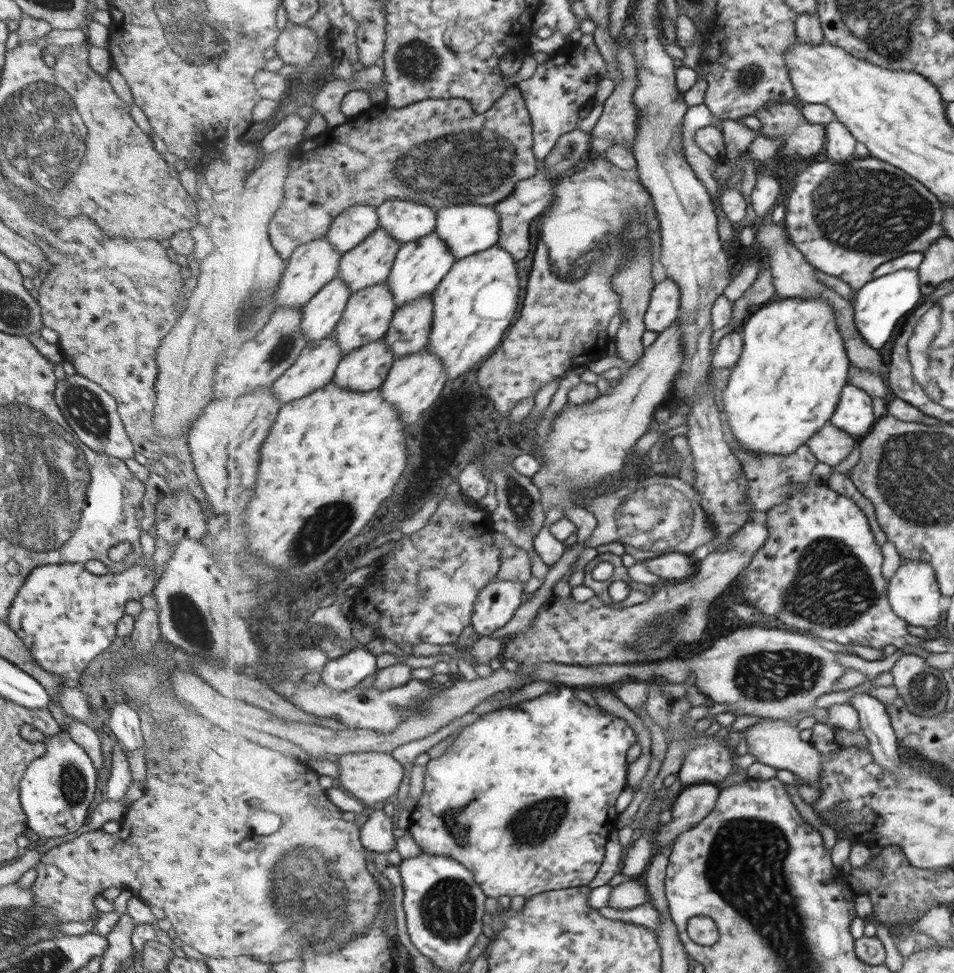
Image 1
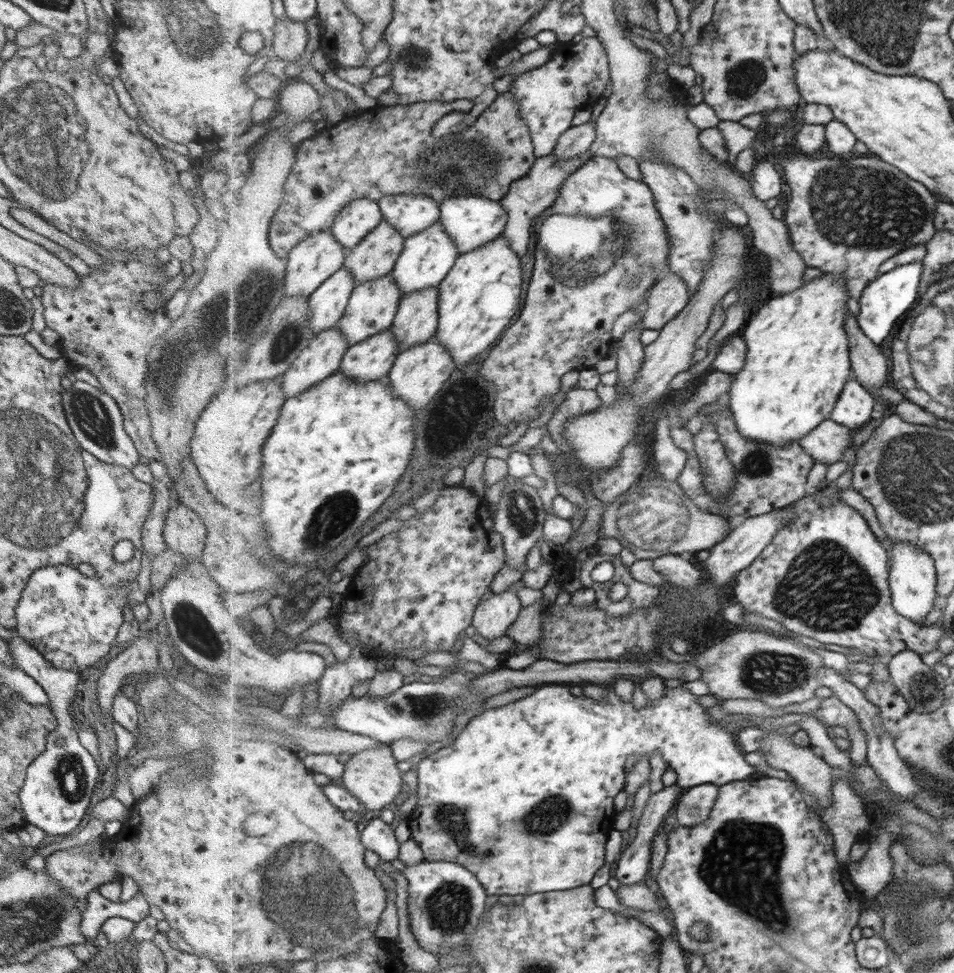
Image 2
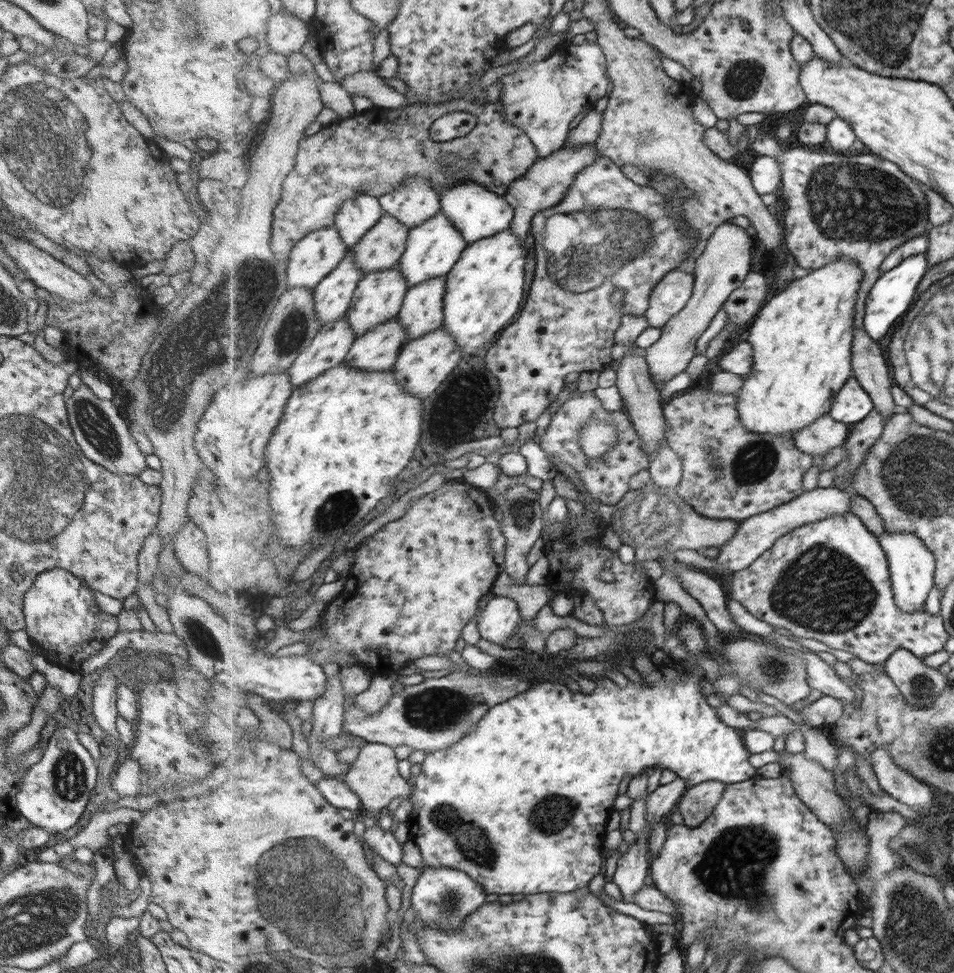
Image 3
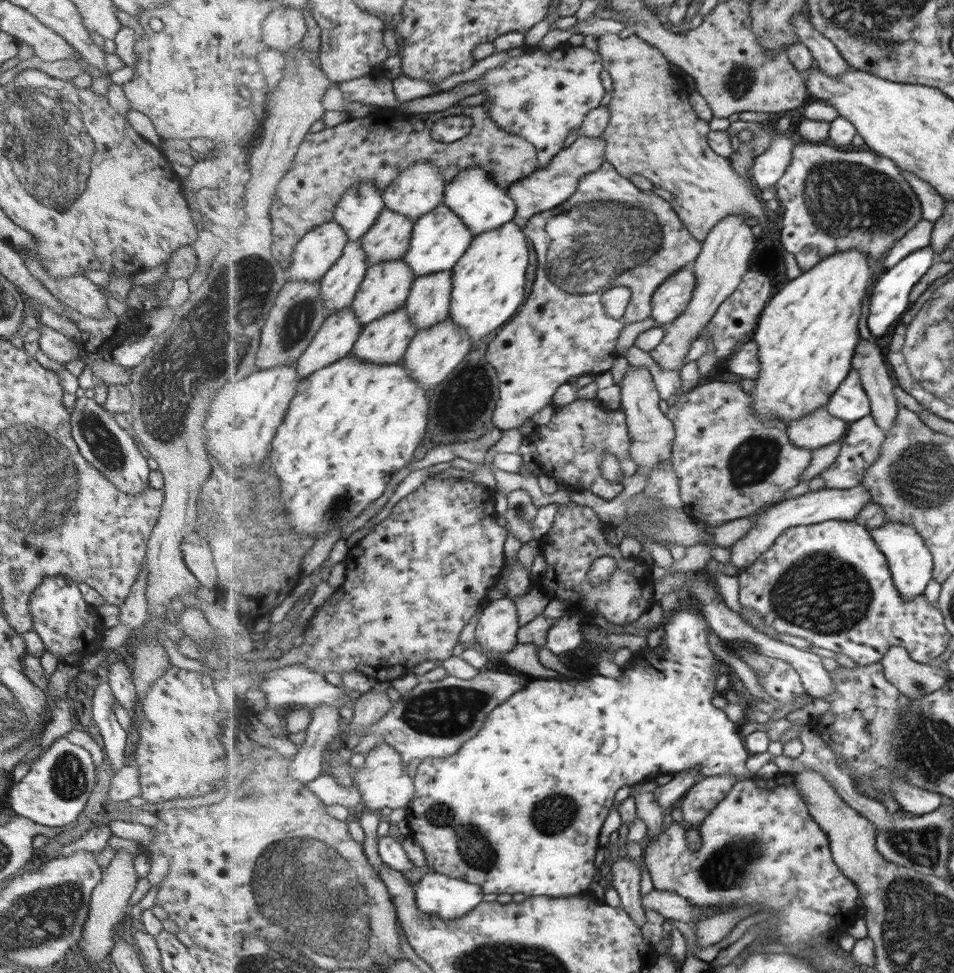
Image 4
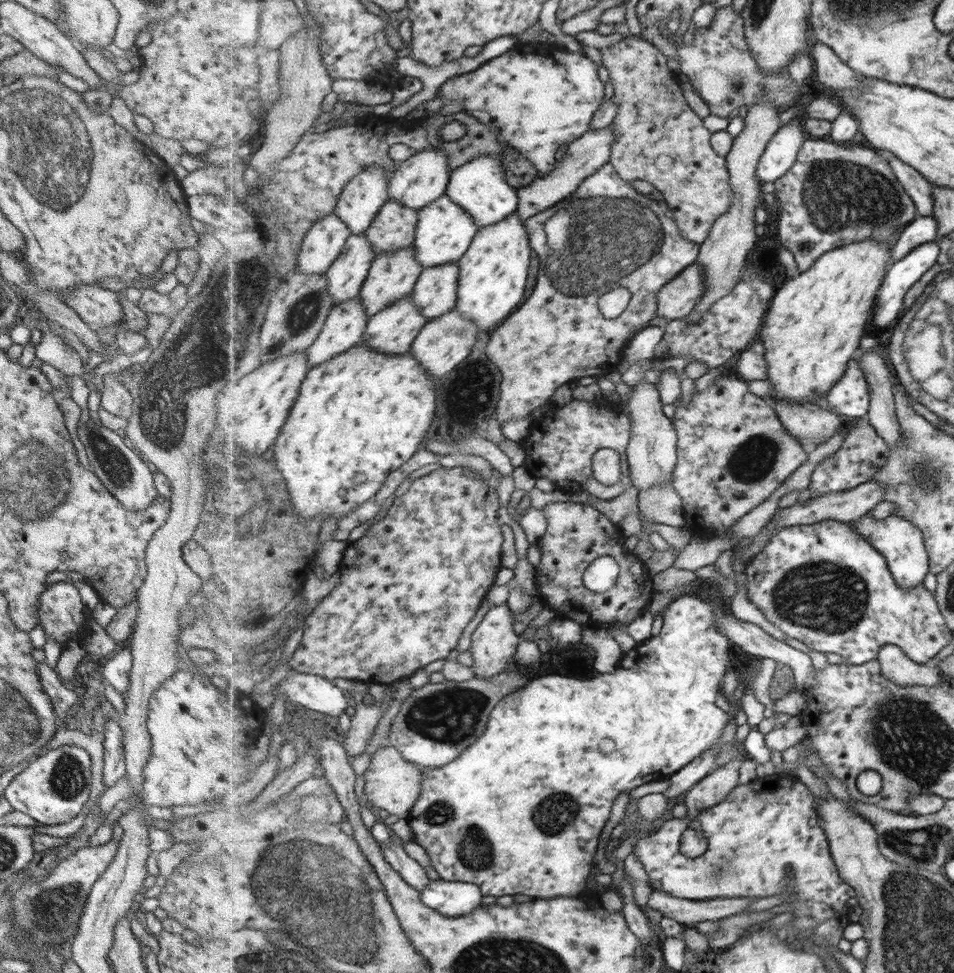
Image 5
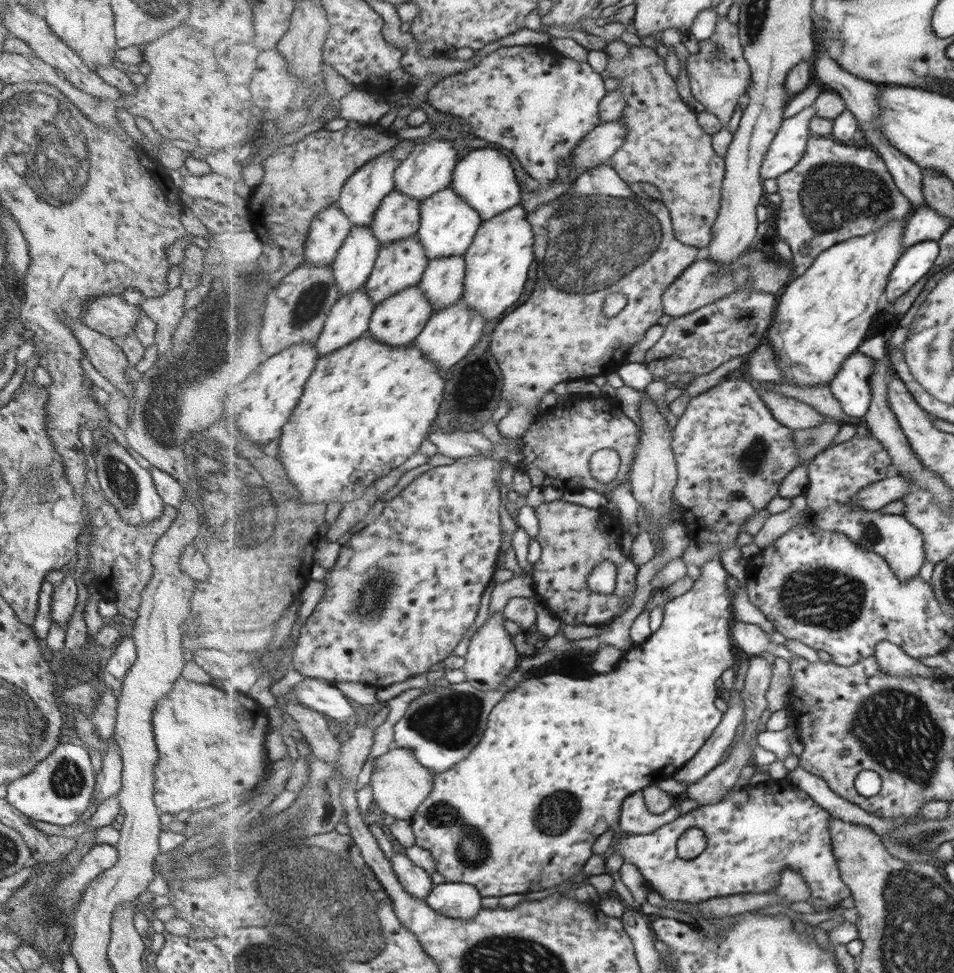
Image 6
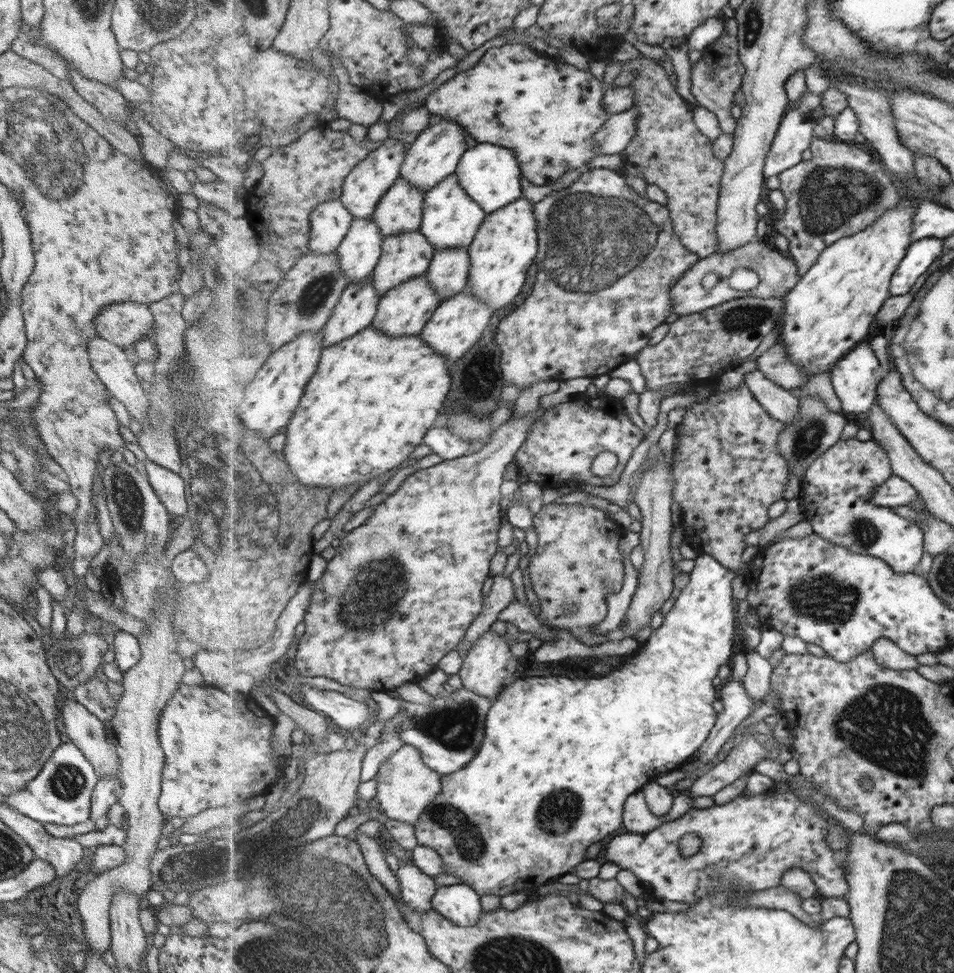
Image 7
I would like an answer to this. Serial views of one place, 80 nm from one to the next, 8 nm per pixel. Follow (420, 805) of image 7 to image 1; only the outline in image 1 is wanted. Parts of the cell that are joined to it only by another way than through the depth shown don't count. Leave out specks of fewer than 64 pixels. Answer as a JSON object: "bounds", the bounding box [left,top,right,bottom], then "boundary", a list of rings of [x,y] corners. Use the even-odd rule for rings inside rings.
{"bounds":[336,751,404,809],"boundary":[[[365,751],[341,755],[339,758],[341,773],[336,781],[341,788],[358,798],[370,809],[381,809],[383,804],[392,800],[392,796],[399,792],[403,780],[404,767],[388,752]]]}

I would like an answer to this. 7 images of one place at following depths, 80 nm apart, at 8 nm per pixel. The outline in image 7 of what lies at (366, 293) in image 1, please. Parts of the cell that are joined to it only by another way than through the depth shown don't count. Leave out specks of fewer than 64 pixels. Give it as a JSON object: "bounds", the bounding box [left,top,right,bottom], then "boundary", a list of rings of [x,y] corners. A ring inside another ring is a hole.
{"bounds":[373,231,436,296],"boundary":[[[420,231],[385,238],[382,258],[373,274],[379,296],[385,296],[406,280],[427,273],[436,251],[434,244]]]}

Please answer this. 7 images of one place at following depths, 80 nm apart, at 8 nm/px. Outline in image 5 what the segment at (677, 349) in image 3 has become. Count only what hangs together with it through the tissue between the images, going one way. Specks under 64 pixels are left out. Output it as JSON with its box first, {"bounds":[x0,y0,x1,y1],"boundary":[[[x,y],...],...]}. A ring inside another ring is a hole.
{"bounds":[685,101,782,323],"boundary":[[[761,101],[757,105],[748,108],[747,116],[743,119],[745,126],[743,130],[734,138],[731,153],[726,157],[727,167],[731,174],[731,187],[735,198],[732,200],[731,208],[727,214],[723,214],[721,218],[715,222],[714,228],[711,230],[710,238],[701,245],[698,263],[702,264],[706,272],[705,286],[707,291],[703,293],[701,301],[691,314],[685,316],[688,323],[696,323],[702,316],[709,312],[714,304],[723,300],[725,296],[729,296],[737,281],[740,280],[741,270],[744,270],[750,252],[753,246],[757,244],[757,224],[755,224],[755,212],[759,204],[759,196],[761,196],[761,182],[758,178],[758,165],[763,155],[771,143],[771,139],[778,134],[782,127],[781,118],[779,118],[780,109],[772,104],[771,101]]]}

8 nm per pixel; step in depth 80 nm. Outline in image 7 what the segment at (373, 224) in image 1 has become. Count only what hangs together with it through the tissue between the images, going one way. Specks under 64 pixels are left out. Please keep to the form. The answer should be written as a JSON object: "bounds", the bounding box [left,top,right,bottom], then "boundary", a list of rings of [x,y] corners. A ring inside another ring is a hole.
{"bounds":[341,139,407,220],"boundary":[[[387,139],[384,142],[385,144],[379,150],[371,152],[371,155],[351,172],[343,186],[341,200],[357,220],[373,219],[379,201],[387,195],[387,191],[395,186],[395,182],[401,176],[401,168],[406,160],[407,150],[401,140]]]}

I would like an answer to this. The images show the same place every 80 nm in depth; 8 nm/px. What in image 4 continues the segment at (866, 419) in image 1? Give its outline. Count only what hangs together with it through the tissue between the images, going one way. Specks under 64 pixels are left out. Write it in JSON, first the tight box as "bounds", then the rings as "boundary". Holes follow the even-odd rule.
{"bounds":[827,370,872,423],"boundary":[[[853,370],[842,386],[834,392],[827,404],[828,411],[848,423],[857,422],[864,416],[872,414],[870,396],[863,386],[861,373]]]}

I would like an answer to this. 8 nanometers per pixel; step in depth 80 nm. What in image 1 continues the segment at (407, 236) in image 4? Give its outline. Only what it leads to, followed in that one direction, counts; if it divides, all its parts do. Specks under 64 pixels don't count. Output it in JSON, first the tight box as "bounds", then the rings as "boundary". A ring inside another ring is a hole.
{"bounds":[339,227,402,294],"boundary":[[[380,227],[357,248],[346,252],[339,276],[347,281],[351,294],[385,283],[401,247],[402,244],[395,237],[389,236]]]}

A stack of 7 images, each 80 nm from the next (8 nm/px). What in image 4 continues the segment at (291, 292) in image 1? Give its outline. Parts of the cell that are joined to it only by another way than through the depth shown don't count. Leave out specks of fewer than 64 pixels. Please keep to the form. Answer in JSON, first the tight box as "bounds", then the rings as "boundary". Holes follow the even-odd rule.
{"bounds":[289,221,349,282],"boundary":[[[336,221],[311,230],[294,248],[289,280],[321,282],[331,267],[342,258],[349,242],[347,232]]]}

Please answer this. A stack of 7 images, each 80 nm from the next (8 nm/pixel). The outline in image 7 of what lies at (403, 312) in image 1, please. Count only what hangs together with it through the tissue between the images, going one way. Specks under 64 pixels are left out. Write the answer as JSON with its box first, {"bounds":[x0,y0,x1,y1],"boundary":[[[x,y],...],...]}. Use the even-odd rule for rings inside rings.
{"bounds":[427,247,471,302],"boundary":[[[467,247],[436,251],[427,276],[441,302],[451,300],[469,288],[471,267],[470,250]]]}

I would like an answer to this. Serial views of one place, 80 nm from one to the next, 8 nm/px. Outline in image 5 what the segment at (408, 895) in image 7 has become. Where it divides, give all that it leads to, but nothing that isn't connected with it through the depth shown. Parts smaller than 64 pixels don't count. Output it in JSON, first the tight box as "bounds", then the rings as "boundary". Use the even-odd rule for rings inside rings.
{"bounds":[382,841,432,893],"boundary":[[[387,841],[386,845],[382,845],[382,849],[386,859],[392,864],[392,867],[420,893],[428,887],[432,881],[425,872],[425,867],[421,866],[417,860],[411,858],[403,844],[392,845]]]}

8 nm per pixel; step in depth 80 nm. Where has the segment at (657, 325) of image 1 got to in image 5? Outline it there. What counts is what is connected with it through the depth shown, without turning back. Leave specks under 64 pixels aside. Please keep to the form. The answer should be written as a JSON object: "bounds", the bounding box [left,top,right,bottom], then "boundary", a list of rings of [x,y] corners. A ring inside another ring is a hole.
{"bounds":[657,262,707,321],"boundary":[[[697,262],[671,280],[657,296],[659,316],[672,321],[694,312],[703,293],[707,291],[705,278],[706,272],[702,264]]]}

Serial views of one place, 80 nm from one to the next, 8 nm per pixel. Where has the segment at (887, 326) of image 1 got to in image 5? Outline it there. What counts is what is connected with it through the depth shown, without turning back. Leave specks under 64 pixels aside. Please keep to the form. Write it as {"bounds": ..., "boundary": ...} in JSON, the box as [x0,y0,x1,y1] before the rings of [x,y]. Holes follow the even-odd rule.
{"bounds":[873,241,937,328],"boundary":[[[937,241],[925,243],[912,248],[902,259],[893,262],[879,289],[873,314],[873,326],[885,328],[900,316],[902,300],[906,293],[921,279],[925,270],[929,270],[935,264],[937,254]]]}

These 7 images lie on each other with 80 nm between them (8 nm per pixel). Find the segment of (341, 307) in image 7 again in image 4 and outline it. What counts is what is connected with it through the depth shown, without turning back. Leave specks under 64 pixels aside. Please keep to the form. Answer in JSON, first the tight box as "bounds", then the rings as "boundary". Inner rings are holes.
{"bounds":[297,307,364,380],"boundary":[[[353,307],[330,314],[326,322],[323,323],[323,326],[318,330],[318,334],[315,335],[315,338],[311,341],[310,347],[307,348],[297,360],[300,380],[306,379],[315,371],[329,367],[330,364],[351,354],[363,329],[364,326],[358,319],[357,313]]]}

